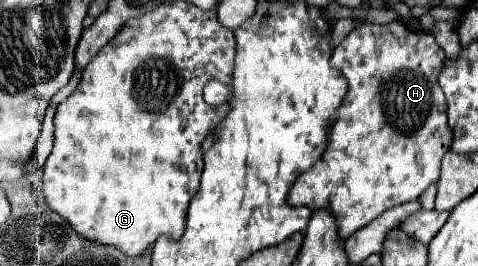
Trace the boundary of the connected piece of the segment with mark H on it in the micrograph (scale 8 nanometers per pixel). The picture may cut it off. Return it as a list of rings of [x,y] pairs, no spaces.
[[[401,20],[389,24],[365,22],[345,36],[333,50],[331,62],[345,74],[349,92],[339,108],[335,124],[331,126],[323,158],[295,180],[287,202],[291,206],[309,206],[311,210],[329,208],[337,218],[339,236],[347,240],[381,212],[403,202],[417,200],[425,188],[435,184],[439,180],[441,158],[453,142],[445,96],[439,86],[439,74],[445,58],[447,56],[433,34],[425,30],[415,32]]]

